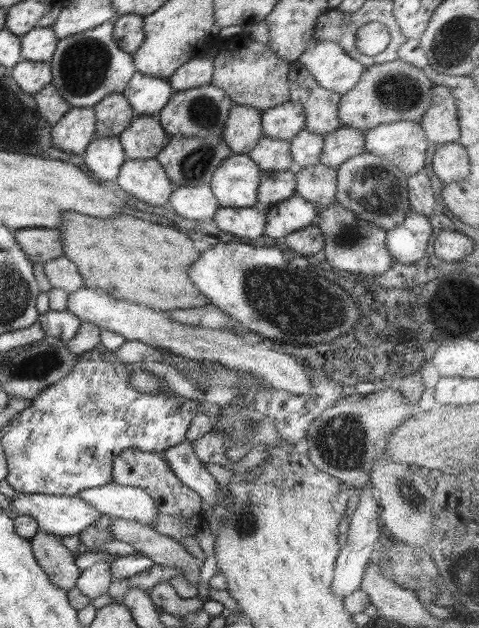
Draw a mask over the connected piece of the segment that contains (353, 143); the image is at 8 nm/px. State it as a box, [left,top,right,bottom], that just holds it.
[319,126,363,169]

